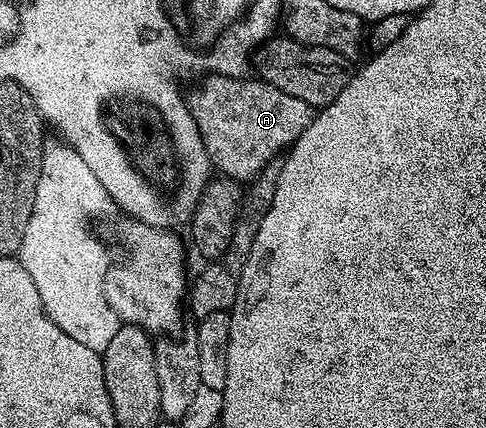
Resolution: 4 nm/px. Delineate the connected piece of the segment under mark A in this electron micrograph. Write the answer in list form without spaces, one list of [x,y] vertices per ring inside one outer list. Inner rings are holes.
[[[210,75],[199,80],[196,92],[186,99],[186,109],[194,117],[208,154],[221,176],[251,181],[276,154],[287,152],[312,124],[314,108],[259,77]]]

